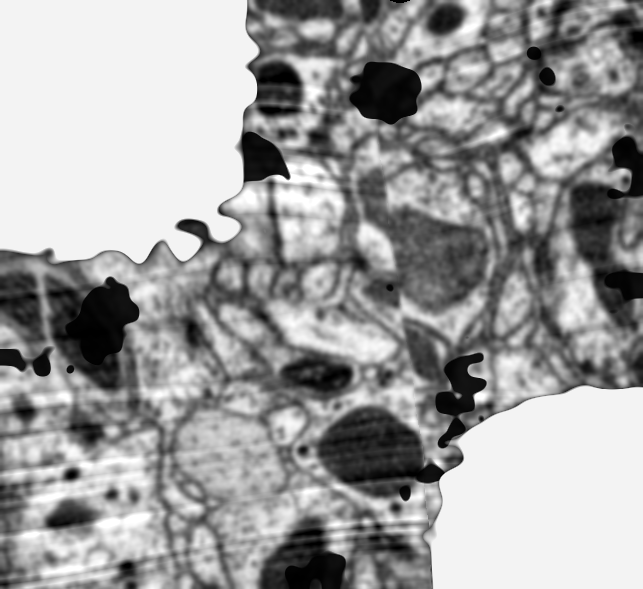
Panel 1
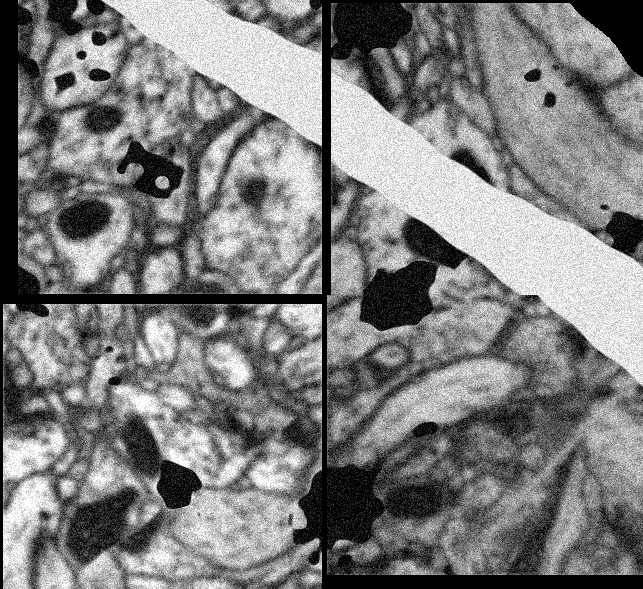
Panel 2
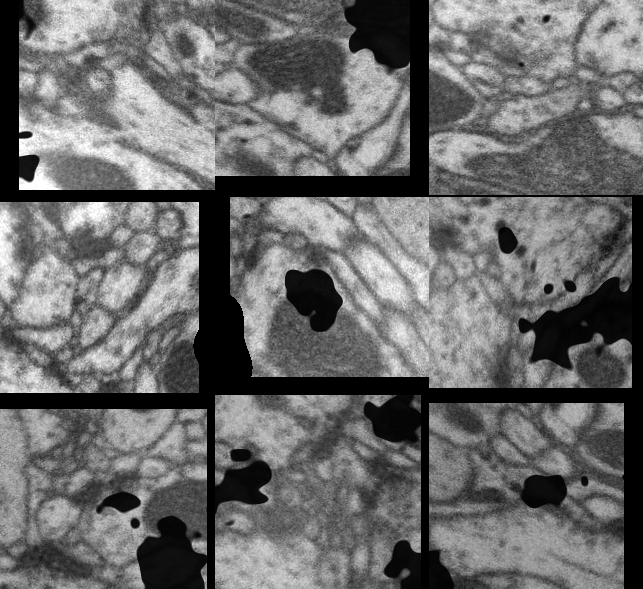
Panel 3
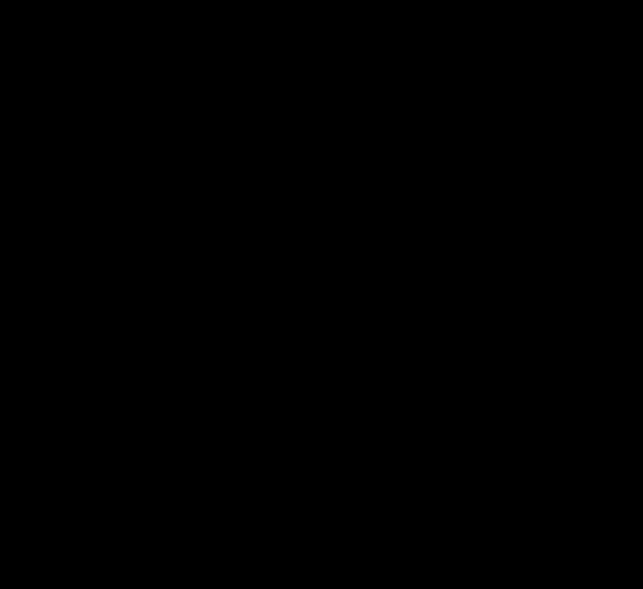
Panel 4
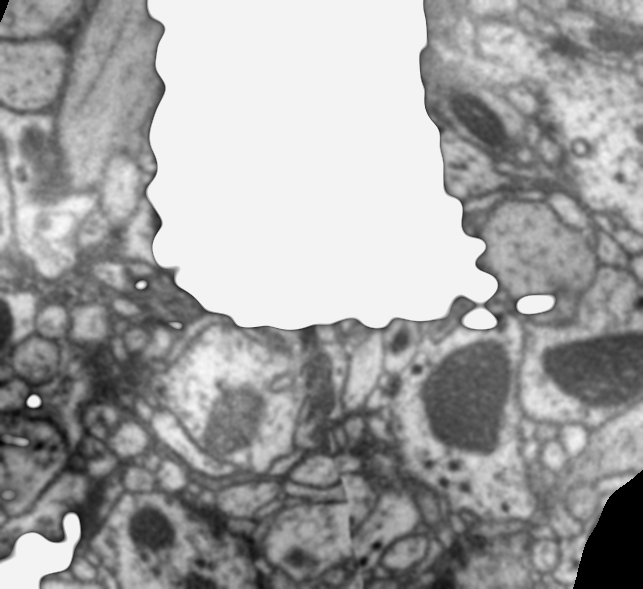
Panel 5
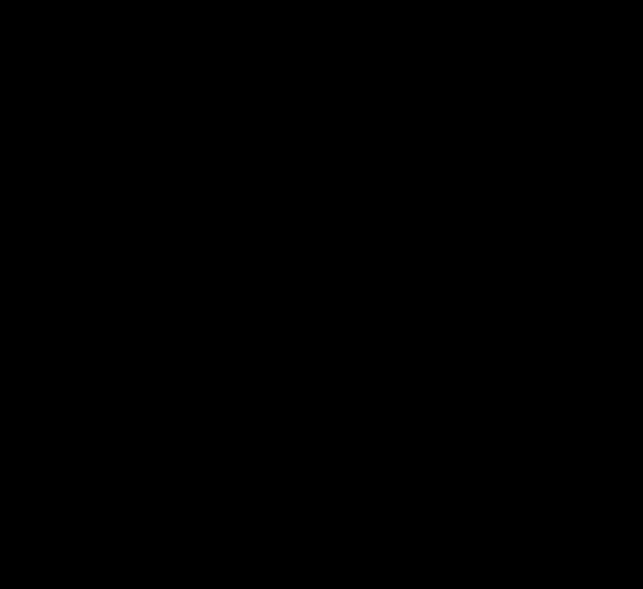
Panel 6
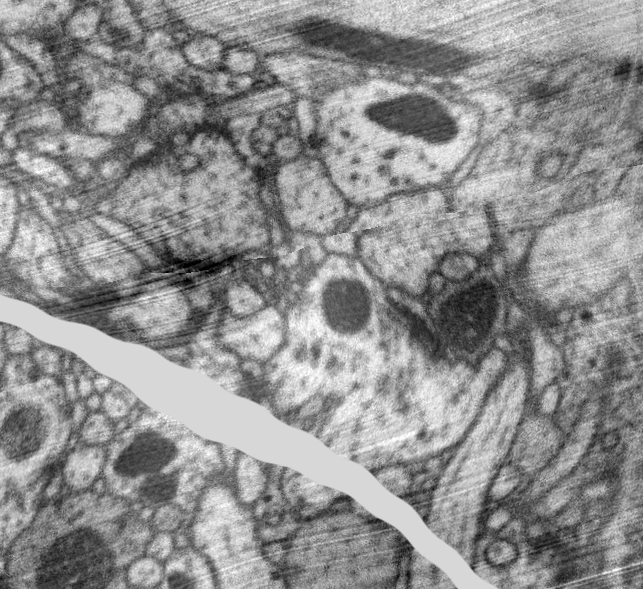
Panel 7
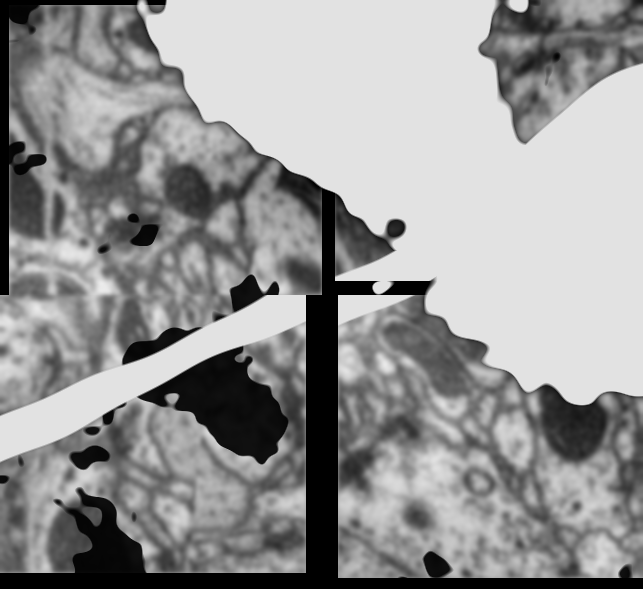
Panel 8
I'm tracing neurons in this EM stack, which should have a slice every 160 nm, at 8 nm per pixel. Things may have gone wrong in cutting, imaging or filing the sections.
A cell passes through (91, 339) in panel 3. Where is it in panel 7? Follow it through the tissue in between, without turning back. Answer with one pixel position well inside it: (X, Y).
(119, 28)

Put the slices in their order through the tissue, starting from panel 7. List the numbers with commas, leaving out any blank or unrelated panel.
7, 2, 5, 1, 8, 3

